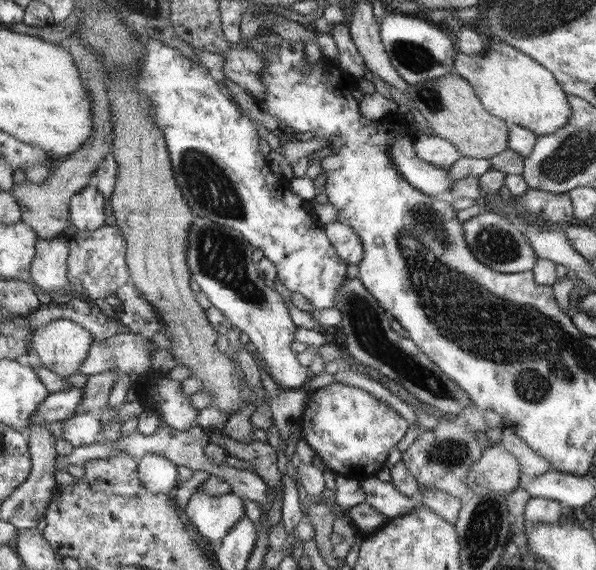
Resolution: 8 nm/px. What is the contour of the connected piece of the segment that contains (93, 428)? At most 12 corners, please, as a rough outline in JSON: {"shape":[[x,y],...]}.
{"shape":[[92,414],[63,421],[63,439],[73,447],[101,441],[103,423]]}

